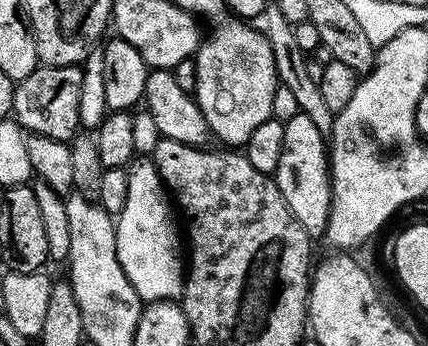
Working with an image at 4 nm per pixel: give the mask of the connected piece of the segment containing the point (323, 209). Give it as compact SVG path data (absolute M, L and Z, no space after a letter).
M298 114L293 120L283 123L285 140L281 148L281 160L273 175L275 183L281 188L281 196L285 196L285 204L289 204L289 212L305 228L305 232L313 240L326 235L327 221L331 215L331 171L329 169L329 146L325 135L317 132L317 124L309 120L309 116Z

